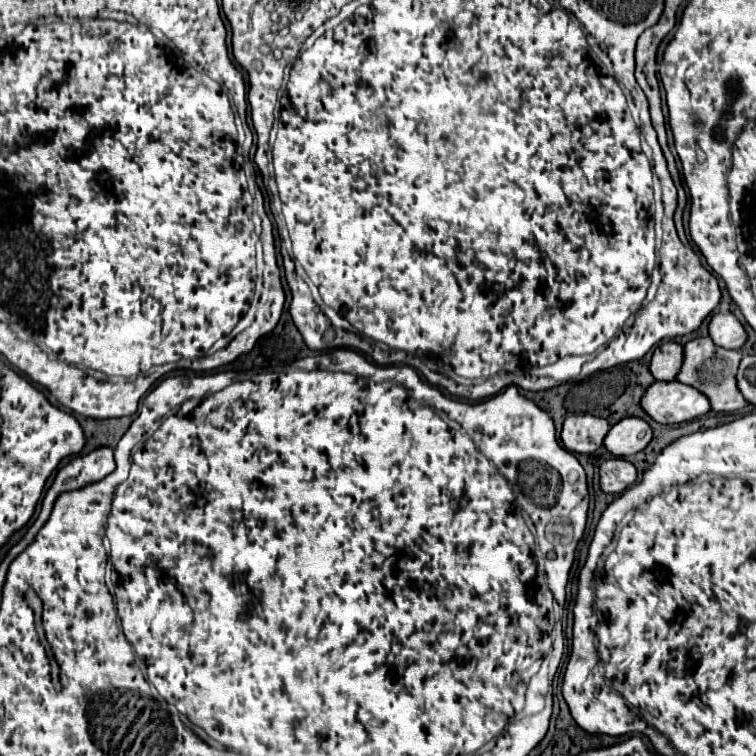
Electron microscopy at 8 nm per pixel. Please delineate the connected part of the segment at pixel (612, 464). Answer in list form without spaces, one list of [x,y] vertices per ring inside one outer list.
[[[606,460],[600,464],[600,488],[606,494],[622,494],[636,482],[636,468],[626,460]]]

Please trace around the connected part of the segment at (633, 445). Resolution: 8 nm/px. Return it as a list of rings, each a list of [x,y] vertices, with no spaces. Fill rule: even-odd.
[[[624,418],[610,428],[604,440],[604,448],[612,456],[630,456],[648,446],[652,440],[652,428],[640,418]]]

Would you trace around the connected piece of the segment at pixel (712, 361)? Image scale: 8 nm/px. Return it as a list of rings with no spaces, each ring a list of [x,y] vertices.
[[[708,336],[694,338],[694,340],[684,344],[684,360],[682,360],[682,368],[680,368],[680,374],[676,376],[676,380],[696,388],[698,392],[702,392],[710,400],[712,412],[740,410],[740,408],[748,406],[748,402],[744,400],[744,396],[736,388],[736,370],[738,370],[740,358],[742,358],[740,350],[718,348]]]

